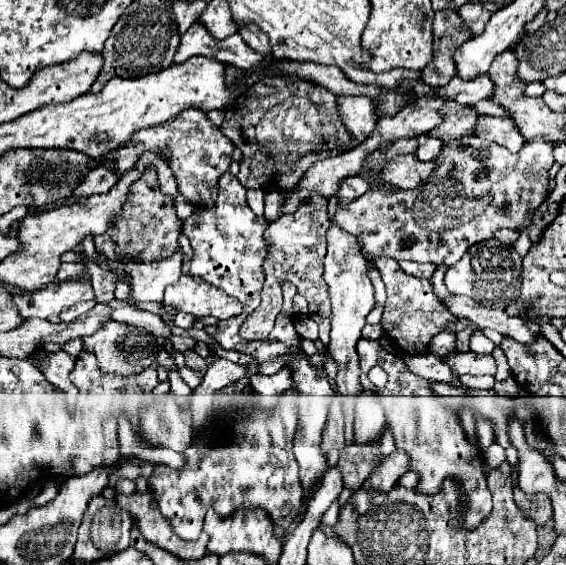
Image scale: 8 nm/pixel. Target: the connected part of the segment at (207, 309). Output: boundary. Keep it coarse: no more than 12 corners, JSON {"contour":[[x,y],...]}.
{"contour":[[179,236],[183,272],[163,306],[219,320],[241,314],[241,304],[189,274],[193,250]]}

